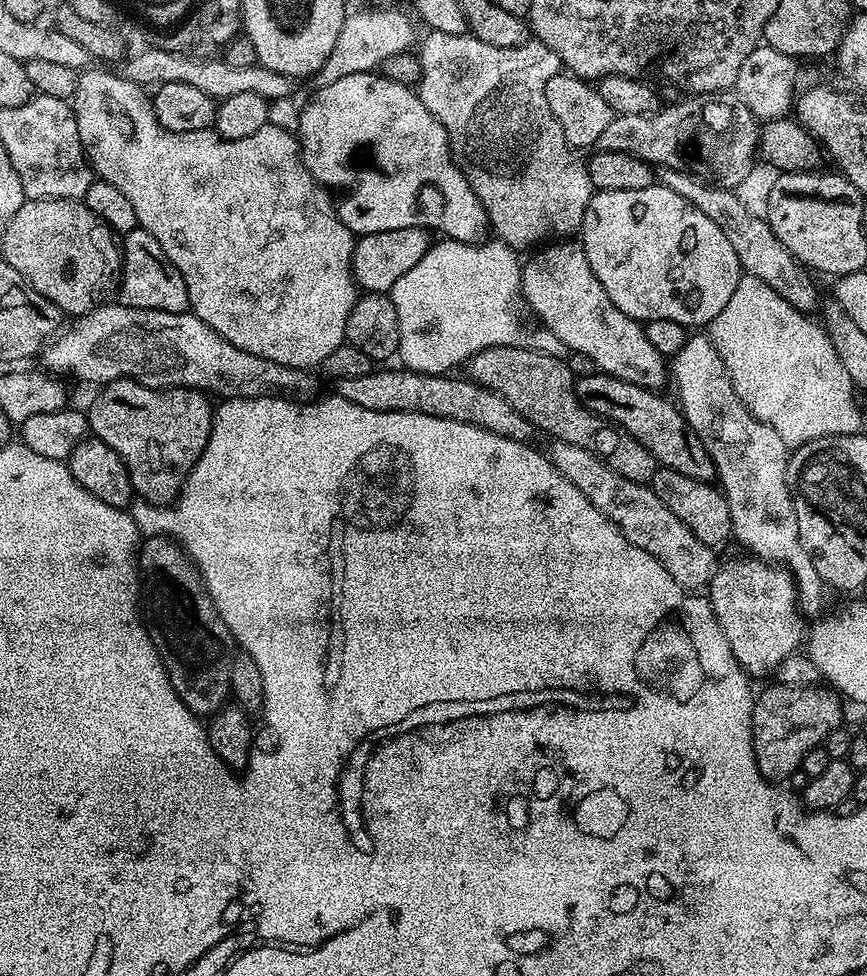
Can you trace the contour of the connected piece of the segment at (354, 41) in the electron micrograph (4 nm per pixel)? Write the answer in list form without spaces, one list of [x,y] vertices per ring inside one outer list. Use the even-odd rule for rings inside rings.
[[[374,8],[370,12],[349,11],[344,18],[342,34],[338,34],[338,42],[330,52],[330,58],[322,64],[322,70],[311,77],[313,89],[330,86],[330,82],[338,82],[338,78],[347,78],[350,74],[370,72],[379,69],[386,58],[401,56],[417,43],[418,35],[412,24],[400,12],[392,8]]]

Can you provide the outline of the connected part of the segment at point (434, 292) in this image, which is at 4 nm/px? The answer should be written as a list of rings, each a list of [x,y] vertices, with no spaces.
[[[447,238],[433,243],[432,249],[426,254],[422,254],[422,262],[417,262],[411,270],[406,270],[406,274],[402,274],[402,278],[398,278],[398,282],[394,282],[392,291],[390,293],[392,301],[394,302],[394,310],[398,310],[398,334],[401,336],[480,336],[480,344],[486,344],[489,348],[494,346],[514,346],[515,348],[529,348],[535,352],[545,352],[550,354],[550,358],[558,358],[559,360],[568,360],[570,353],[568,347],[543,326],[535,326],[531,328],[530,325],[524,324],[524,320],[520,317],[520,312],[516,309],[516,300],[521,299],[522,293],[520,291],[520,273],[522,271],[522,260],[519,260],[517,249],[510,247],[499,238],[489,239],[483,244],[463,244],[457,240],[450,240]]]

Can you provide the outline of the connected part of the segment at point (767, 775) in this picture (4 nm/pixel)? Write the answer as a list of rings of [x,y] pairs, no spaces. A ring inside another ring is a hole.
[[[779,682],[773,685],[773,688],[766,689],[760,697],[757,695],[752,706],[752,758],[756,760],[758,770],[764,775],[765,780],[787,782],[795,771],[802,768],[806,754],[810,754],[810,750],[821,747],[825,738],[833,730],[841,727],[843,720],[840,719],[844,716],[845,705],[835,691],[824,686],[795,688]]]

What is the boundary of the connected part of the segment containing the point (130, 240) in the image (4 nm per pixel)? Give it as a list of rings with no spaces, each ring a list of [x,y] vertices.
[[[141,227],[127,233],[122,240],[122,267],[118,285],[119,303],[138,310],[162,310],[163,312],[189,311],[186,282],[182,282],[182,274],[178,274],[178,266],[166,258],[166,250],[150,234]]]

